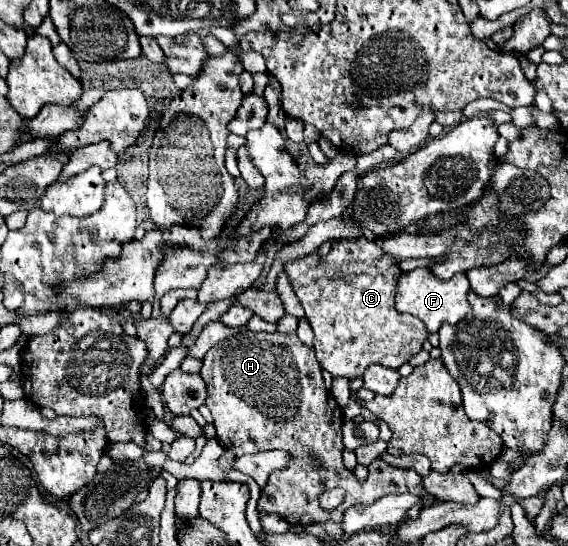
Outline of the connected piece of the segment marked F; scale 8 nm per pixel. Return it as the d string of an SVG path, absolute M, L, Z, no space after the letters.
M415 268L411 272L401 274L397 284L397 294L395 294L395 308L399 312L409 312L417 316L429 332L437 332L445 322L457 324L469 312L467 290L469 290L469 282L465 274L455 274L449 280L439 280L429 270Z

